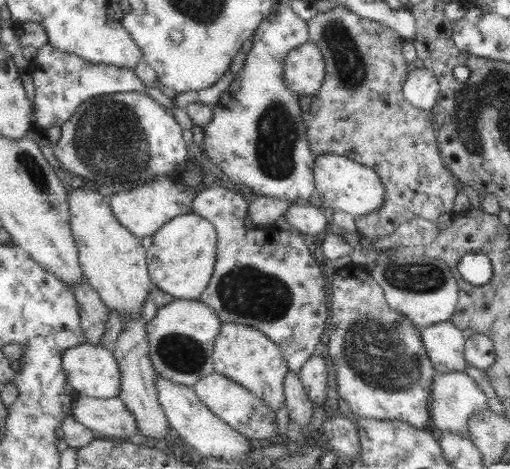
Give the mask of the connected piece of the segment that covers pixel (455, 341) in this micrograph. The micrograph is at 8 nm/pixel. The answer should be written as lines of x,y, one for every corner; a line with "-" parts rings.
450,321
434,323
421,329
421,342
437,372
466,371
466,340
461,332
461,329

